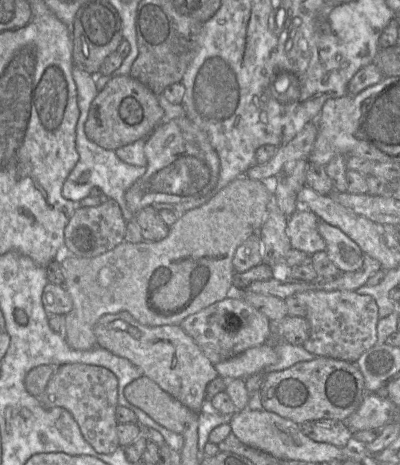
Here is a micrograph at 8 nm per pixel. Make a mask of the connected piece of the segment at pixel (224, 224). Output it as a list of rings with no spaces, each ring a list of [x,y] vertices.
[[[238,177],[205,204],[180,215],[169,227],[167,237],[160,241],[123,241],[112,250],[92,258],[63,252],[59,263],[64,272],[64,287],[73,303],[71,311],[65,315],[64,337],[68,345],[75,350],[90,350],[98,346],[93,328],[106,314],[128,312],[137,322],[150,327],[179,325],[188,316],[232,295],[233,257],[244,240],[257,234],[266,218],[271,200],[271,184],[268,182]]]

